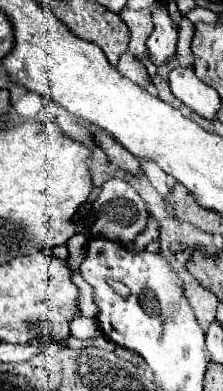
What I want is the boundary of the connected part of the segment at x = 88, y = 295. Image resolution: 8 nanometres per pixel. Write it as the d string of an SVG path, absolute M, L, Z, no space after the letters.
M73 273L73 283L77 283L79 291L81 291L81 315L89 315L89 317L95 317L99 307L95 303L95 291L93 287L81 277L81 273Z

